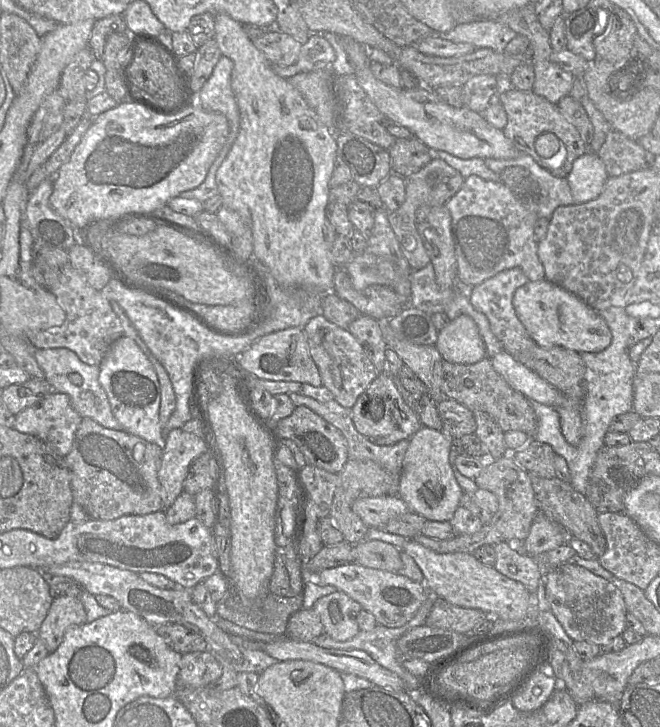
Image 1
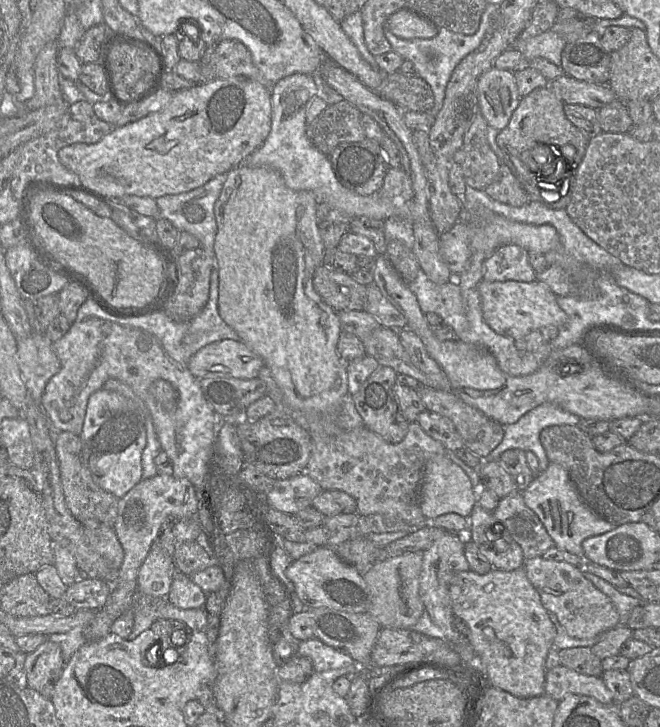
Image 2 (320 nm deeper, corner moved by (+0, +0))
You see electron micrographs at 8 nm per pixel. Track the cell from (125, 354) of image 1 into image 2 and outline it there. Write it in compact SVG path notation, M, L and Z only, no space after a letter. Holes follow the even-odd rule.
M105 389L92 393L79 436L83 464L103 490L121 498L143 480L141 455L146 445L146 429L143 413L133 401Z

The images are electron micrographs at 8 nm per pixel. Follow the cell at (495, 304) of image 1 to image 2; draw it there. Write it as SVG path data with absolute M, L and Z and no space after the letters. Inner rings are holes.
M502 245L484 263L483 280L492 282L534 282L537 273L529 262L529 253L518 245Z

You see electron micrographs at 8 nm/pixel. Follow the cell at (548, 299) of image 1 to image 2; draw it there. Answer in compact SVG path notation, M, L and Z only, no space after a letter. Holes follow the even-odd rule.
M482 280L478 285L482 318L497 334L518 340L542 327L560 327L568 320L567 314L559 307L557 296L543 282L492 282Z

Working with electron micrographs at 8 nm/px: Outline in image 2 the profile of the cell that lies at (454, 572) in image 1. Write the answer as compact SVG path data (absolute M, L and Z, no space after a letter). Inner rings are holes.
M523 566L512 571L492 569L487 574L472 570L460 571L450 581L449 593L454 616L468 625L468 641L488 687L495 687L518 698L531 698L545 694L545 661L553 646L556 628L548 611L543 607L539 593L527 578Z

